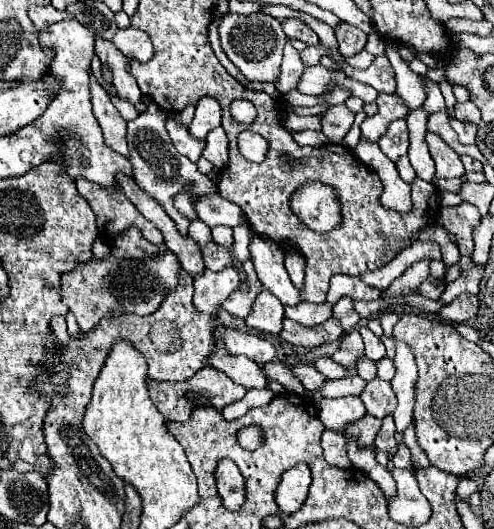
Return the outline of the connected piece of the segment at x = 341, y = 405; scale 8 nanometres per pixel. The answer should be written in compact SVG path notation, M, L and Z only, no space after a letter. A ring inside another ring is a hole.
M339 397L323 399L319 405L319 419L327 429L343 431L351 421L357 421L365 415L365 407L359 397Z

